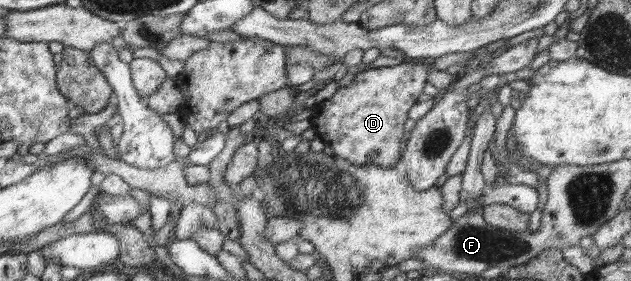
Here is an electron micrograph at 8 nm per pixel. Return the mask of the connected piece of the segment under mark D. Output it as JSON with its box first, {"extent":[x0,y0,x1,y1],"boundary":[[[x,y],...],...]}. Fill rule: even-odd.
{"extent":[311,59,429,168],"boundary":[[[404,59],[403,63],[401,63],[399,66],[389,68],[372,68],[357,74],[350,86],[339,88],[339,90],[336,90],[334,96],[330,96],[328,100],[324,100],[324,102],[318,104],[314,109],[311,120],[314,130],[316,130],[317,138],[326,142],[326,144],[329,144],[333,150],[334,155],[337,157],[344,157],[344,159],[356,165],[375,164],[378,166],[382,165],[386,168],[393,167],[394,164],[400,160],[400,154],[402,154],[402,152],[400,152],[400,148],[402,148],[402,138],[404,138],[404,122],[408,120],[408,110],[410,110],[410,108],[412,108],[416,102],[419,102],[418,96],[422,94],[424,86],[426,86],[426,78],[429,78],[428,70],[424,68],[424,64],[427,64],[428,68],[427,60],[413,60],[411,63],[409,63],[406,59]]]}

